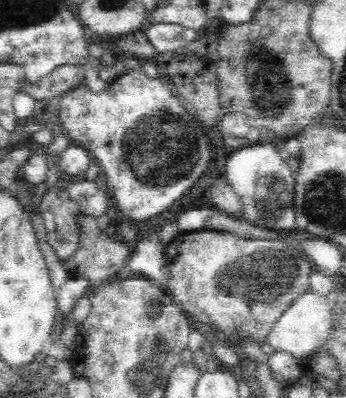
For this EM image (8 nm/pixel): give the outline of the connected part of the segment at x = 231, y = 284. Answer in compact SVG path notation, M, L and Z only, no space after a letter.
M205 228L200 231L189 231L183 232L180 235L177 235L170 243L165 245L164 248L164 260L166 270L168 271L168 276L165 281L162 281L161 287L167 294L170 295L170 298L173 299L175 306L179 307L179 310L185 314L185 316L190 320L192 328L199 331L211 330L213 332L219 332L221 335L228 337L229 334L233 336L241 336L241 338L250 338L249 342L261 346L263 342L266 342L267 336L275 327L275 324L279 321L279 318L283 315L283 312L289 305L302 293L309 290L309 277L313 272L314 268L306 258L302 256L291 256L287 254L287 248L283 250L277 250L277 244L279 240L265 241L265 240L249 240L249 238L237 236L236 233L229 231L218 231L209 228Z

